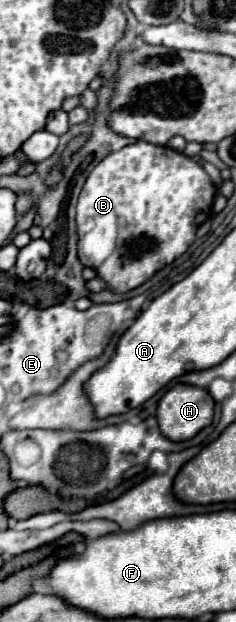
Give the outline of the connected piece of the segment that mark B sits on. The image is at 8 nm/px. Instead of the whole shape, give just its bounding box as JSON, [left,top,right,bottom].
[77,142,217,294]

